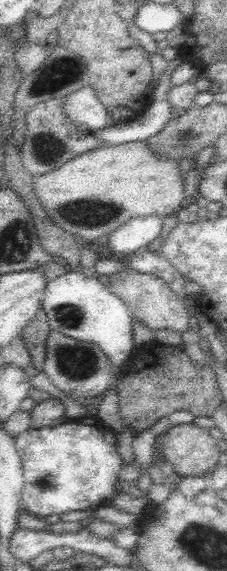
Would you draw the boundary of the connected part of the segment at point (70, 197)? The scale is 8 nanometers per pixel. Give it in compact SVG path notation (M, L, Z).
M144 141L101 146L66 162L55 171L33 176L32 190L46 218L74 238L101 242L108 234L133 218L149 215L165 217L176 213L185 205L179 174L180 165L176 161L161 159L156 153L152 153Z

